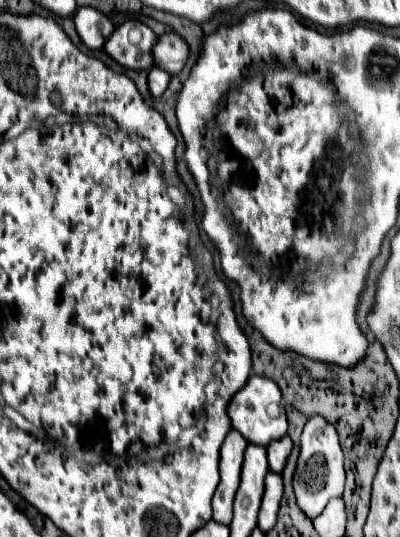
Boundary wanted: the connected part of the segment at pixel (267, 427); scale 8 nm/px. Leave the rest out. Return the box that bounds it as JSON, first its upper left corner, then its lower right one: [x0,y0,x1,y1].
[227,376,287,446]

